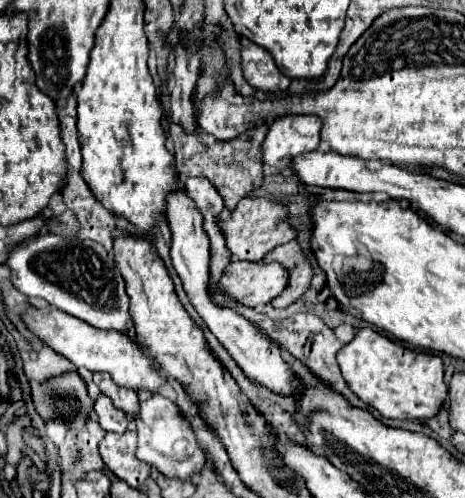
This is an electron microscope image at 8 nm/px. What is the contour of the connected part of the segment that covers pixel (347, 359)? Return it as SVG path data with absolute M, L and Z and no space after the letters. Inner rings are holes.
M368 327L338 351L338 363L348 387L386 419L430 419L448 399L440 355L408 349Z

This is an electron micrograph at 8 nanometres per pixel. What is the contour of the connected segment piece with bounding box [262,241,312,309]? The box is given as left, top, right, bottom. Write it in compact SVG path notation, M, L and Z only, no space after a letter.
M296 241L276 247L272 253L264 255L262 261L264 263L276 261L288 271L288 287L272 301L274 309L284 309L284 307L292 305L308 289L310 279L312 279L312 267L310 267L306 255L300 251Z

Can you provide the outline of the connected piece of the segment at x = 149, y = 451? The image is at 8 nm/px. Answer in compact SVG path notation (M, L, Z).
M154 395L148 401L142 401L136 425L138 425L136 457L140 461L150 463L154 469L164 473L166 477L190 479L194 471L206 465L206 457L194 439L194 431L190 423L180 415L178 405L172 403L170 399L162 395Z

